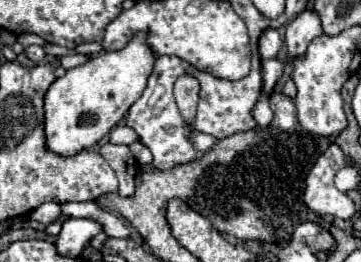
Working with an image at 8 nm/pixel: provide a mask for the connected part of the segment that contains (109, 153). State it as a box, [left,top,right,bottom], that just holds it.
[99,143,135,197]

